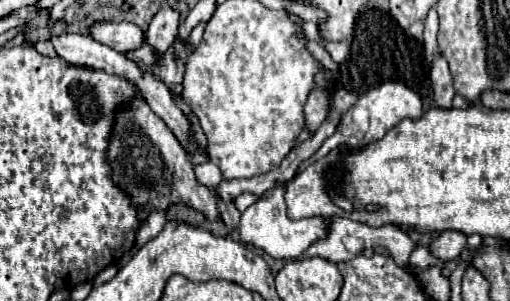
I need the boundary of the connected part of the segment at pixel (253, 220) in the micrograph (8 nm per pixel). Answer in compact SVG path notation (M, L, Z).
M271 188L269 192L265 192L259 198L259 202L249 206L241 214L241 220L239 220L239 234L245 244L259 248L269 256L281 258L281 260L299 258L305 252L305 248L309 248L309 244L313 244L313 240L321 236L321 232L325 232L325 218L307 218L307 220L287 218L281 188Z

